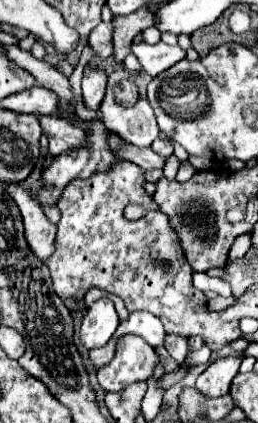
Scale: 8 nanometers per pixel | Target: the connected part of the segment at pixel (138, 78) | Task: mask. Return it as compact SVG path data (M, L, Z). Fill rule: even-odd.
M117 68L117 70L109 76L107 92L105 92L105 98L103 98L101 106L99 106L101 122L105 124L105 128L117 132L117 136L121 136L125 142L131 142L131 144L141 146L141 148L151 146L151 142L159 136L159 126L157 126L153 108L149 106L149 100L147 100L147 84L149 84L151 80L153 80L153 78L151 78L149 74L145 74L145 72L129 72L127 68ZM123 78L133 78L133 80L137 82L139 90L141 90L141 98L139 98L139 102L137 102L135 106L131 106L131 108L123 108L123 106L119 106L119 104L113 100L113 86L115 86L119 80L123 80Z

